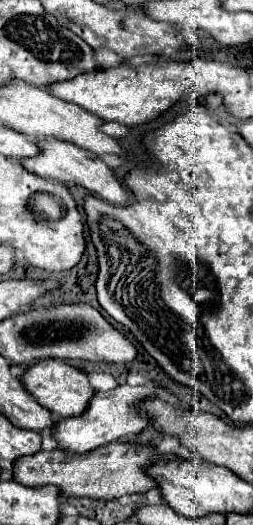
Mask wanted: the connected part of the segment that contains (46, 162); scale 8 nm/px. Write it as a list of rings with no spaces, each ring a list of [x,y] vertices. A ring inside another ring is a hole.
[[[43,138],[37,144],[41,148],[41,154],[37,154],[35,158],[21,160],[21,164],[27,170],[31,170],[33,174],[43,176],[43,178],[53,178],[53,180],[63,182],[63,184],[83,186],[91,194],[97,194],[99,198],[103,198],[103,200],[107,200],[111,204],[117,204],[117,206],[125,206],[129,202],[129,194],[123,188],[123,184],[119,182],[115,172],[111,168],[107,168],[107,164],[97,154],[91,154],[89,150],[83,150],[79,146],[73,146],[71,142],[59,142],[57,138],[49,138],[49,140]]]

